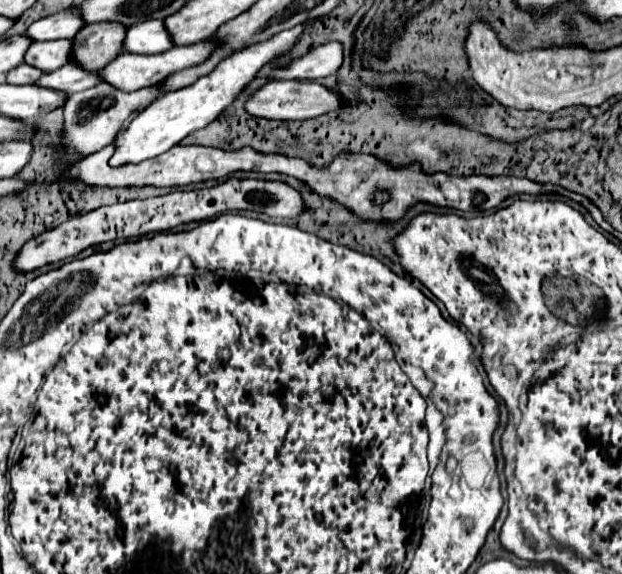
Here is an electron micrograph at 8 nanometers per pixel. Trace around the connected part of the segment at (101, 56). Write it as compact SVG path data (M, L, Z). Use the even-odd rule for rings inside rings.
M92 23L74 37L74 61L96 71L106 67L114 55L120 55L126 27L122 23Z

